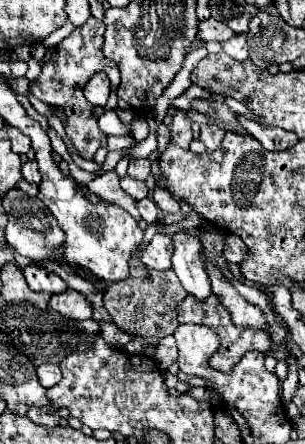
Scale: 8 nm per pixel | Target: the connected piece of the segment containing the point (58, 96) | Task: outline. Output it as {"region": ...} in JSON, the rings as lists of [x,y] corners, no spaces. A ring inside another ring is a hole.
{"region":[[[90,16],[86,20],[84,26],[74,28],[74,32],[64,38],[56,48],[54,54],[50,56],[50,60],[42,66],[40,76],[30,84],[30,94],[46,104],[52,104],[56,108],[62,108],[66,114],[66,136],[72,140],[74,148],[78,150],[78,154],[86,160],[92,160],[96,150],[100,146],[106,146],[106,134],[102,134],[98,130],[98,116],[104,110],[116,108],[116,88],[120,84],[120,68],[118,64],[114,64],[114,60],[108,60],[102,54],[102,44],[104,44],[104,32],[106,32],[106,24],[96,20],[94,16]],[[104,70],[110,78],[112,84],[112,92],[110,92],[110,102],[106,106],[94,106],[84,98],[84,84],[90,80],[92,74]]]}

